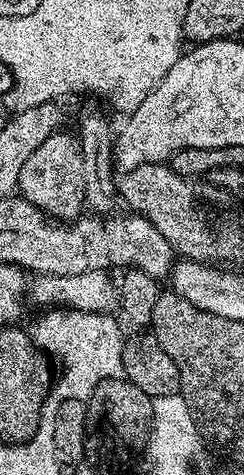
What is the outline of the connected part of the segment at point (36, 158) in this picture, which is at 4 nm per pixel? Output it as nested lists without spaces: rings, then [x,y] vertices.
[[[67,129],[54,131],[29,156],[29,161],[21,168],[18,194],[37,209],[46,211],[52,219],[70,221],[80,218],[85,211],[85,185],[83,184],[83,158],[79,140]]]

